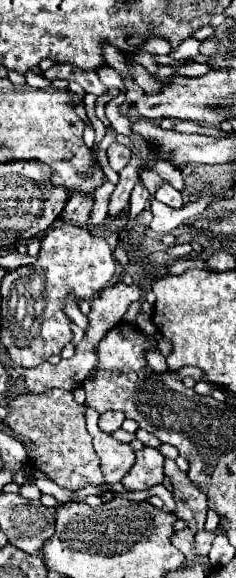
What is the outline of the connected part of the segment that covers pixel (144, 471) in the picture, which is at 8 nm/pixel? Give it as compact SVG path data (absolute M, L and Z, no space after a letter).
M145 446L143 450L135 452L137 462L129 470L129 474L121 480L121 484L129 492L139 492L139 490L149 490L155 484L161 484L165 474L163 474L163 454L155 448Z

